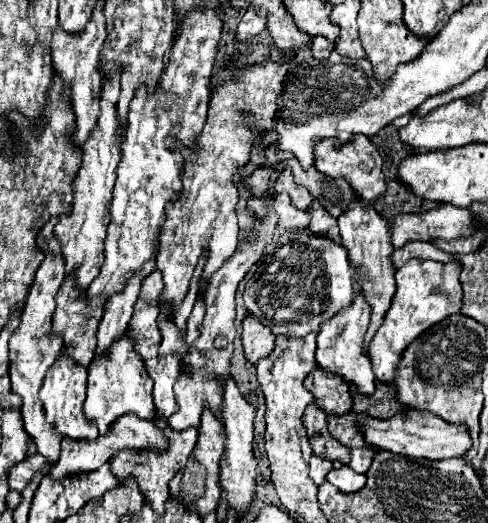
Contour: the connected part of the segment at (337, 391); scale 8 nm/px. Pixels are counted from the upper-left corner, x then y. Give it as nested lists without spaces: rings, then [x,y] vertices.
[[[316,366],[304,380],[304,386],[314,394],[316,404],[326,410],[326,414],[346,414],[352,408],[352,396],[348,384],[340,374],[324,372]]]

